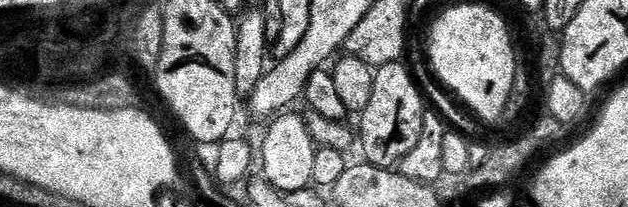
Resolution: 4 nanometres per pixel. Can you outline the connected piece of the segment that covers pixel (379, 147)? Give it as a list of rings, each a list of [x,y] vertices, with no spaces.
[[[393,62],[377,67],[372,84],[372,100],[368,100],[368,108],[360,112],[360,146],[362,142],[365,161],[372,166],[397,167],[421,140],[423,113],[422,94],[406,64]]]

